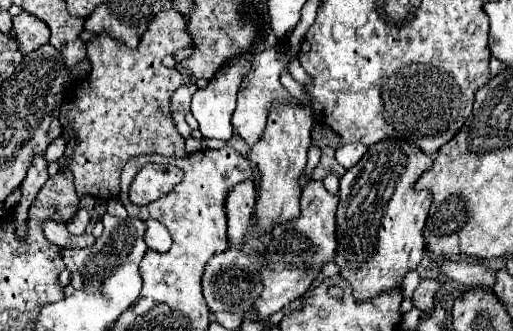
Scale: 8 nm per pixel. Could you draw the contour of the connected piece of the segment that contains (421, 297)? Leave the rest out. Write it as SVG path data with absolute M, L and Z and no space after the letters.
M422 280L420 286L416 288L414 296L412 296L414 306L422 312L430 312L432 304L434 304L434 294L438 288L440 288L440 284L436 280Z

